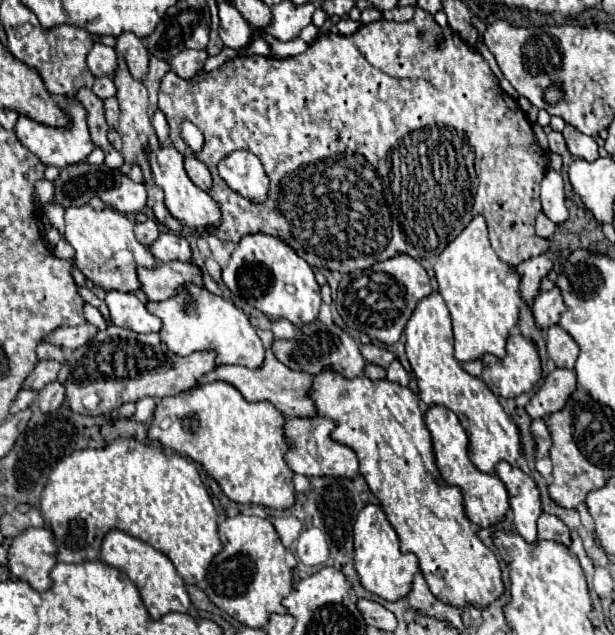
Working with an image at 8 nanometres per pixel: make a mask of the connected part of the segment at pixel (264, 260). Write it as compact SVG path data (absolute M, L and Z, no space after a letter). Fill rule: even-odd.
M243 236L229 258L227 268L223 268L221 278L235 298L247 302L269 318L285 318L295 326L303 326L313 322L319 314L321 292L311 266L275 236Z

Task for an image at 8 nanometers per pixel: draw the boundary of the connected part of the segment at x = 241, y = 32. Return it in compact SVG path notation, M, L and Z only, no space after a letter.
M219 2L219 36L229 48L245 48L251 40L249 22L227 2Z

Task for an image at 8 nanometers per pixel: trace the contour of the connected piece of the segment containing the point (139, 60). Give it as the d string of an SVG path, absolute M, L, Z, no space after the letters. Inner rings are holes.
M125 32L117 38L117 46L115 50L125 58L127 66L129 66L129 72L135 80L141 80L145 74L147 74L147 68L149 68L149 52L143 44L141 38L137 38L135 34L131 32Z

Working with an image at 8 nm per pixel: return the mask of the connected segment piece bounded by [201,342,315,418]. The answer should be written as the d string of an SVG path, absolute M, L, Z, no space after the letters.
M267 344L267 356L261 364L261 368L245 368L245 366L217 366L213 368L213 372L207 372L205 376L201 376L201 382L207 384L207 382L215 382L215 380L221 380L221 382L227 382L231 386L235 386L243 398L247 402L271 402L285 418L293 418L293 416L315 416L315 406L313 406L313 400L309 398L309 392L311 392L311 374L307 372L293 372L291 368L285 368L285 364L281 364L273 352L271 352L271 344Z

